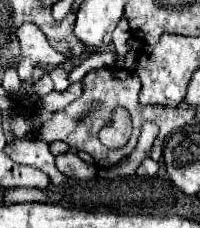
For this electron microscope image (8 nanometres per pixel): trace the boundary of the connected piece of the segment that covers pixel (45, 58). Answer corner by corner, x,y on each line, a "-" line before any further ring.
26,22
24,26
20,26
20,30
16,30
16,34
22,46
22,60
18,64
18,76
22,82
31,83
34,66
52,65
55,67
67,61
67,58
58,54
48,44
44,34
38,30
38,26
32,26
30,22

